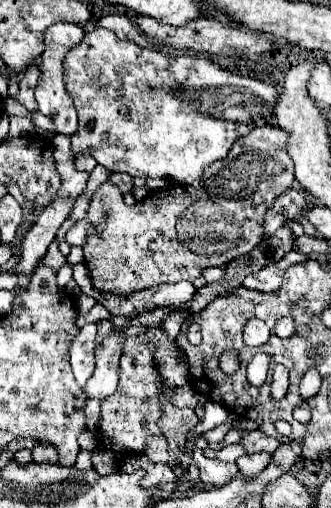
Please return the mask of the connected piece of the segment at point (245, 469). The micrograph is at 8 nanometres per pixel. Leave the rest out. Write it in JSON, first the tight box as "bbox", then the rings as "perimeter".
{"bbox":[236,453,272,477],"perimeter":[[[254,453],[254,455],[244,455],[244,457],[240,457],[240,459],[236,461],[236,465],[238,465],[238,469],[240,469],[244,475],[254,477],[254,475],[258,475],[260,471],[266,469],[266,465],[270,463],[270,457],[272,457],[272,453]]]}

